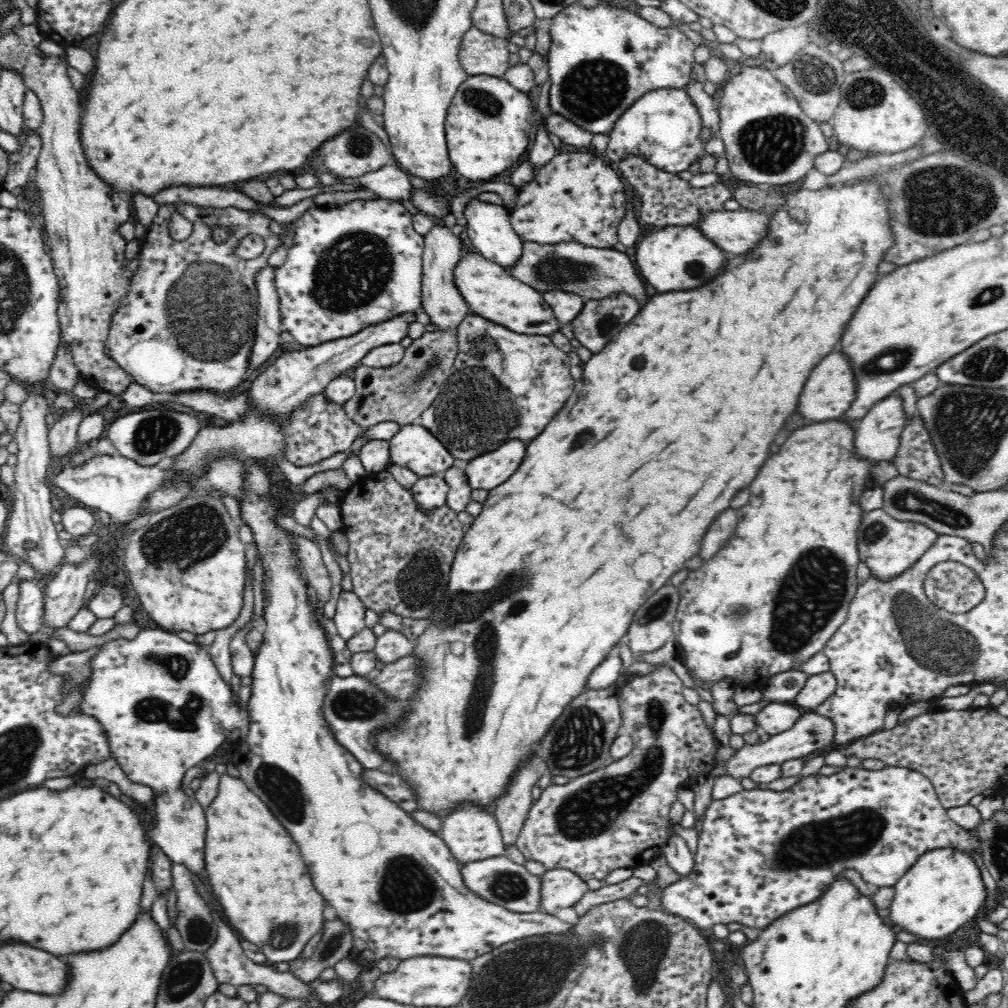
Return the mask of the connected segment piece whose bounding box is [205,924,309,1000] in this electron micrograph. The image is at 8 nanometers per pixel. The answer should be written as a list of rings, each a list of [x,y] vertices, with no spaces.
[[[220,924],[220,930],[217,930],[214,942],[205,953],[208,961],[212,963],[212,969],[218,977],[219,984],[229,982],[236,988],[242,986],[242,984],[259,984],[262,989],[284,994],[289,1000],[292,1000],[292,998],[308,998],[309,986],[305,981],[300,980],[290,971],[278,971],[272,964],[259,965],[250,960],[244,953],[238,938],[224,924]]]

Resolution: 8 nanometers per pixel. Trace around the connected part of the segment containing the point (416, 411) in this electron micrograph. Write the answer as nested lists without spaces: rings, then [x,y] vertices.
[[[449,331],[426,332],[424,335],[405,348],[402,362],[390,368],[372,368],[359,364],[354,370],[355,394],[343,409],[350,419],[365,429],[379,422],[397,422],[400,426],[410,425],[418,421],[418,418],[438,398],[441,386],[452,376],[452,366],[458,354],[458,335]]]

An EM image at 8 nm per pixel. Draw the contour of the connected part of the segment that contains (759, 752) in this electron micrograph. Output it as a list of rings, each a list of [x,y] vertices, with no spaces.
[[[813,711],[804,712],[790,730],[770,736],[765,743],[750,744],[745,742],[737,754],[728,761],[728,771],[730,771],[730,776],[740,780],[743,777],[748,777],[754,769],[760,768],[760,766],[781,765],[788,762],[788,760],[803,759],[808,754],[812,754],[814,750],[818,750],[818,748],[823,746],[832,747],[833,734],[834,725],[833,722],[828,720],[828,717],[820,716]]]

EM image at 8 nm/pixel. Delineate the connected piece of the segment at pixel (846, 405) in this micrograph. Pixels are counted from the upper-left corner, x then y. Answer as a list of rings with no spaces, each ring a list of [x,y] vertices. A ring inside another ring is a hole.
[[[834,352],[828,358],[824,358],[824,362],[820,362],[812,370],[812,374],[810,374],[802,394],[800,394],[798,414],[807,424],[840,419],[850,410],[854,399],[855,378],[853,377],[849,360],[841,352]]]

